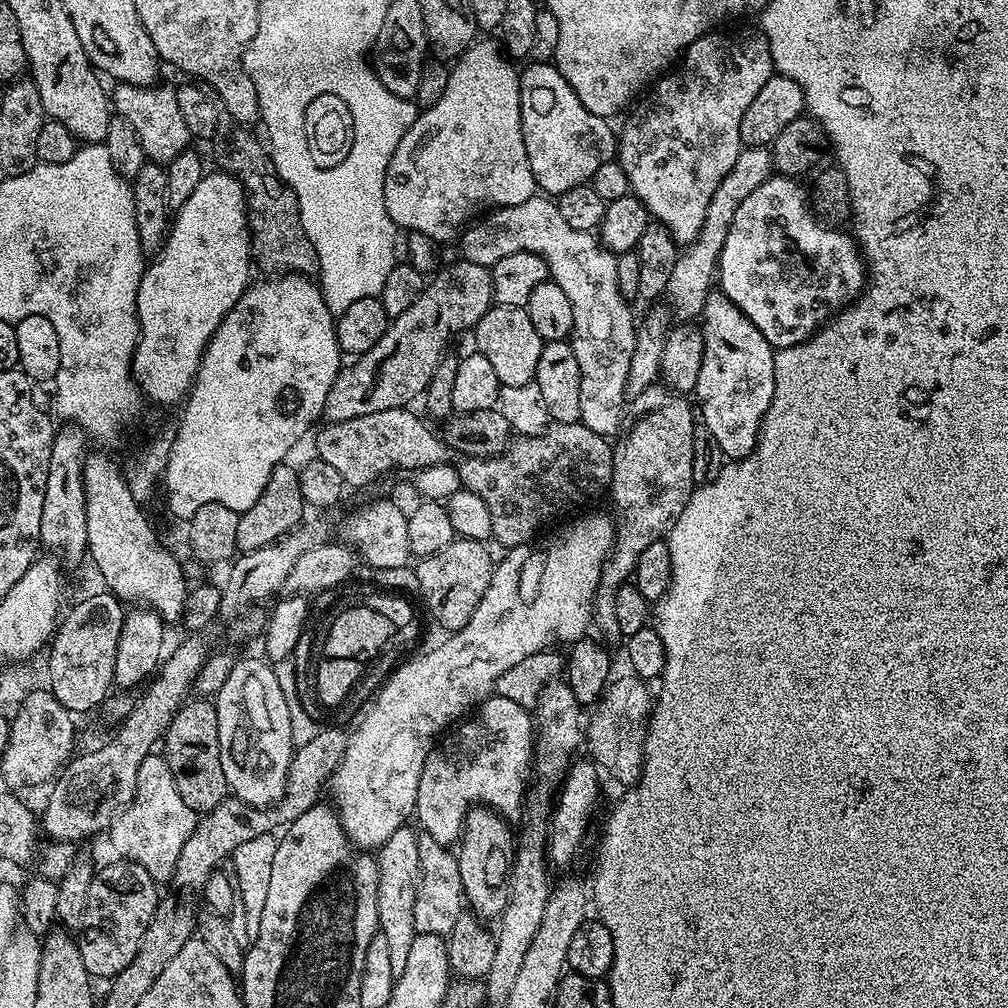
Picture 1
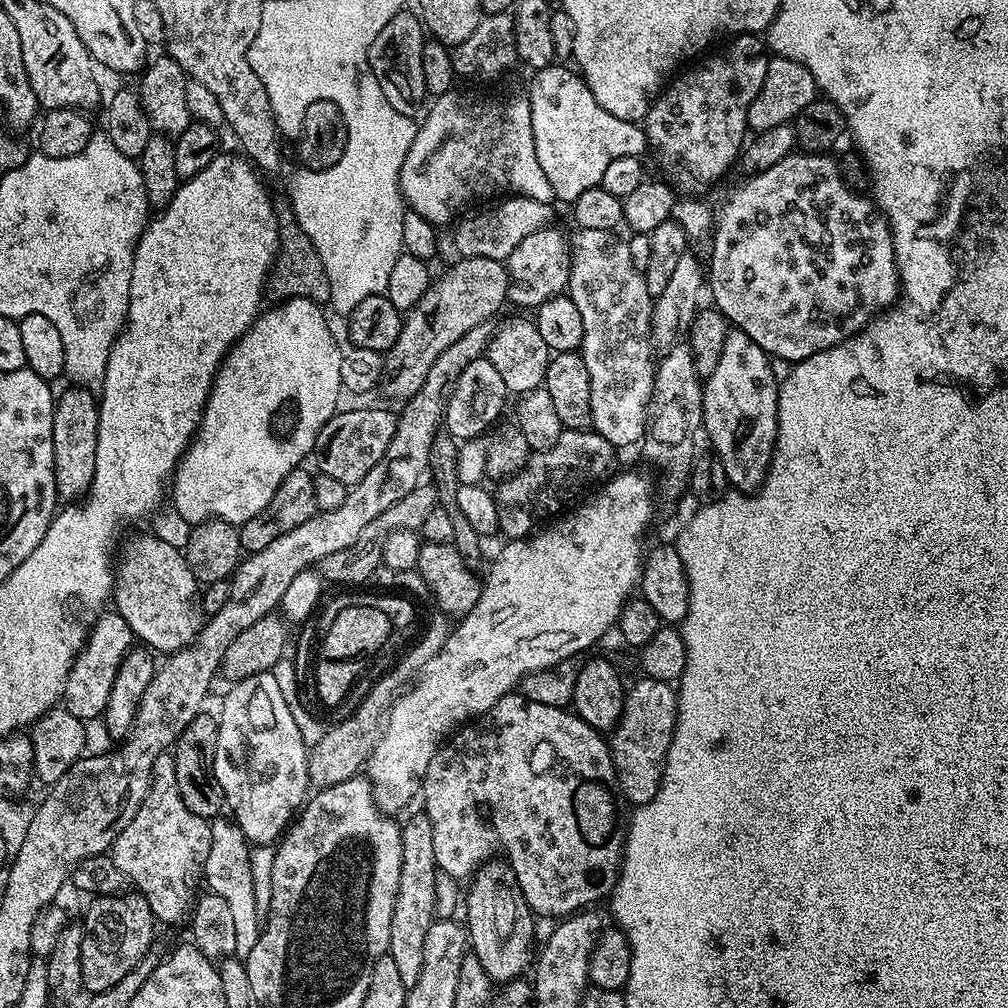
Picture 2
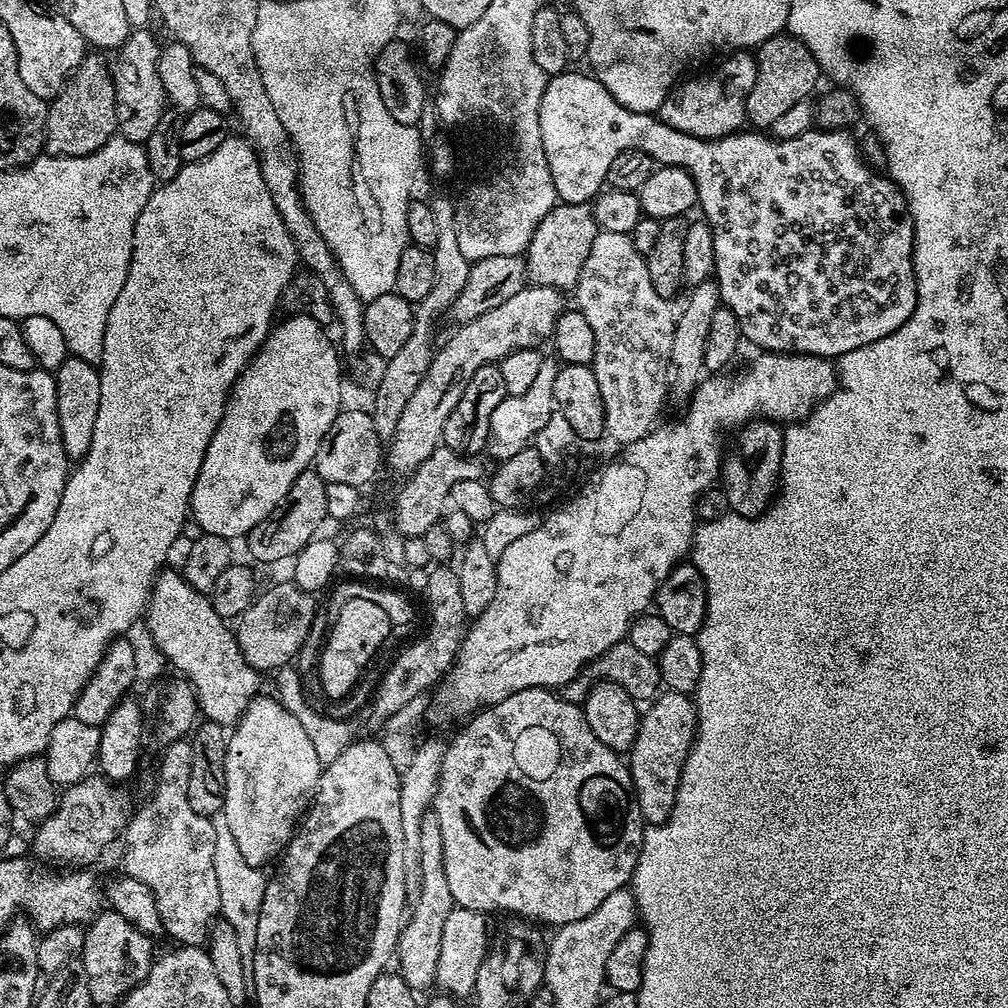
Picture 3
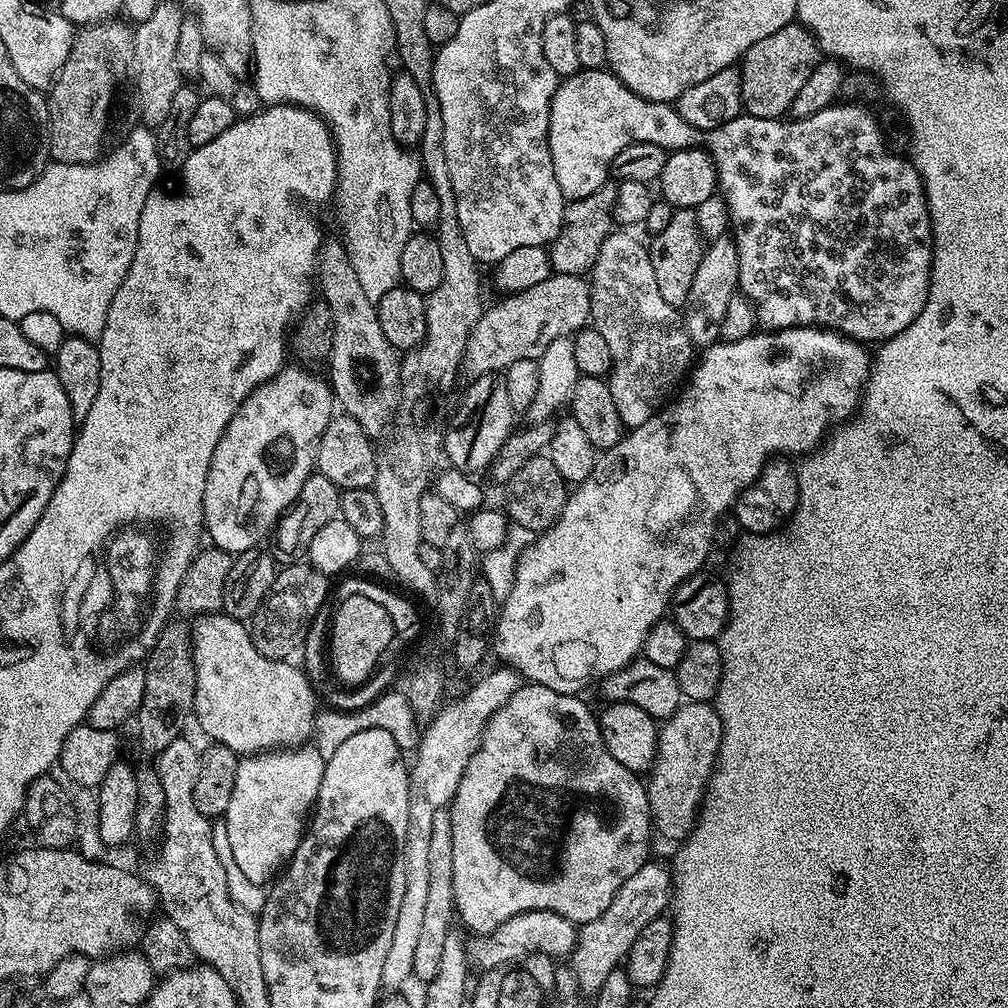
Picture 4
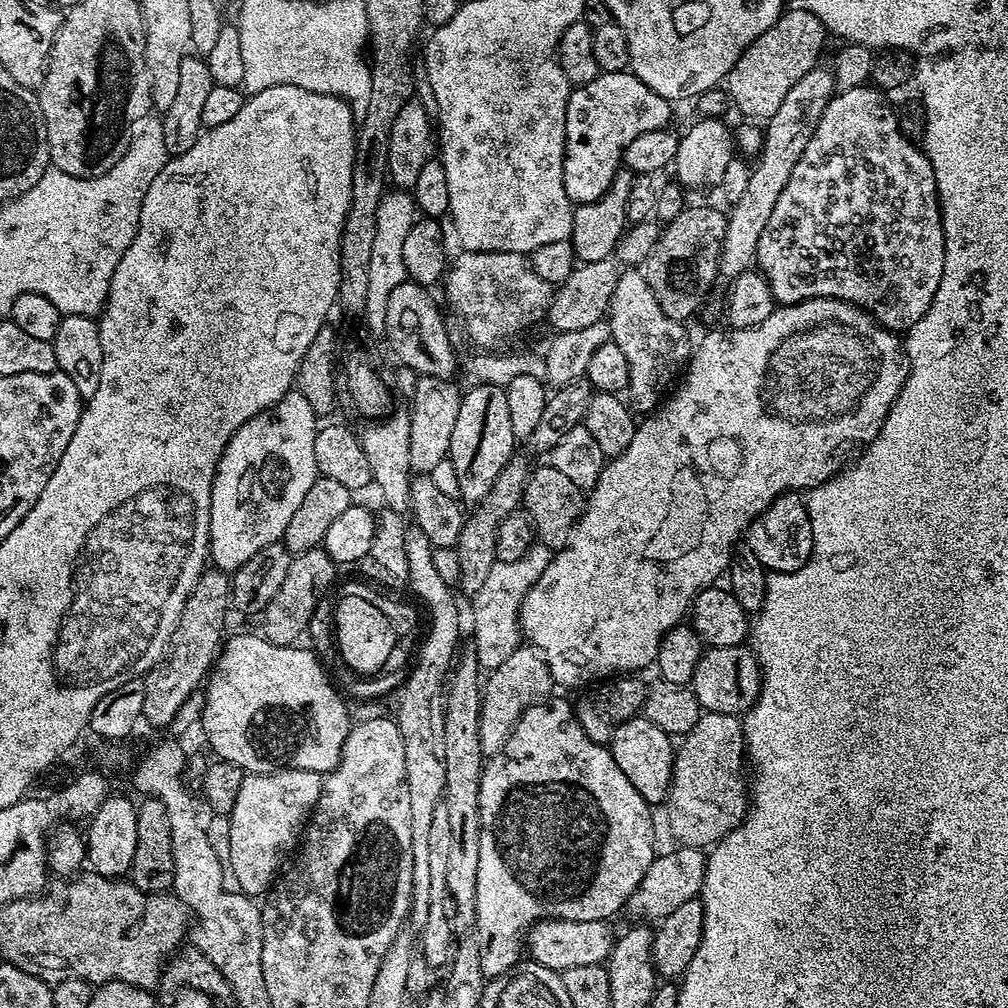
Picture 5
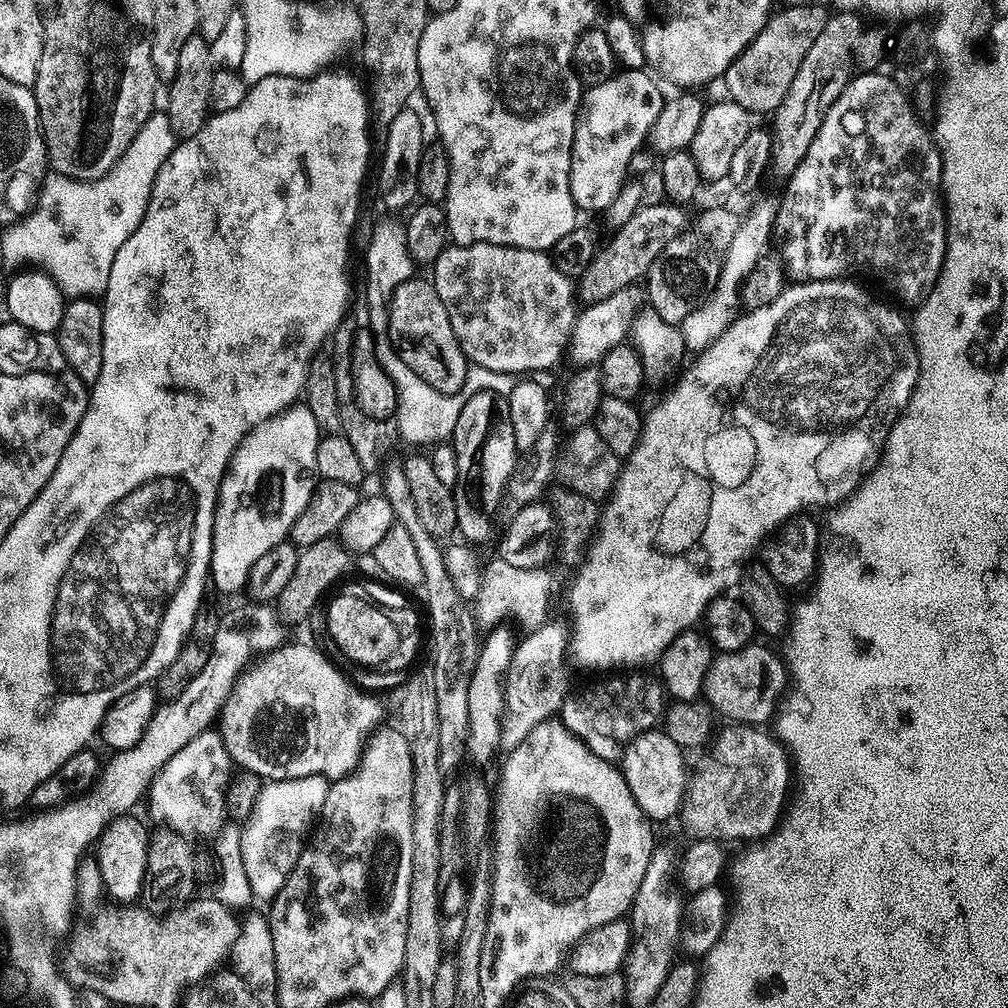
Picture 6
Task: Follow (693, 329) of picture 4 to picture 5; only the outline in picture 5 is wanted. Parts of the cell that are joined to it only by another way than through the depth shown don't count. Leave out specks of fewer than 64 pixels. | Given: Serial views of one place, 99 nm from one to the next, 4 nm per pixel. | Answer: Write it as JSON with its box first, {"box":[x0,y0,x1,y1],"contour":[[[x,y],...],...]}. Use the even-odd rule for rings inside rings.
{"box":[719,67,836,282],"contour":[[[831,67],[811,68],[806,74],[802,74],[802,78],[798,78],[798,82],[794,82],[794,86],[786,93],[786,98],[782,98],[782,106],[778,106],[778,110],[774,110],[774,114],[768,117],[763,129],[764,144],[758,153],[760,161],[751,169],[742,198],[727,213],[728,225],[720,247],[719,271],[723,279],[725,276],[725,281],[730,282],[738,274],[753,267],[758,238],[762,238],[762,230],[766,222],[770,222],[770,214],[774,214],[774,202],[778,202],[778,194],[786,190],[786,182],[790,182],[790,174],[794,174],[794,166],[798,158],[802,158],[836,89]]]}

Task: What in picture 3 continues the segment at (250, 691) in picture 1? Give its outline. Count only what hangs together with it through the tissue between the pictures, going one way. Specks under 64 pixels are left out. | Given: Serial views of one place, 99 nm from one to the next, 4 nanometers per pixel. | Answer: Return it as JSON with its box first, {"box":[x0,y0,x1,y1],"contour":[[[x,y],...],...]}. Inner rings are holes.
{"box":[222,694,322,869],"contour":[[[257,694],[248,703],[246,710],[231,729],[224,763],[226,790],[222,809],[230,822],[231,833],[238,842],[239,853],[250,866],[258,869],[263,869],[264,864],[270,863],[272,859],[275,861],[283,853],[301,823],[301,813],[311,805],[316,789],[320,787],[322,771],[314,745],[310,743],[306,730],[302,730],[298,718],[294,718],[294,714],[290,714],[290,710],[286,710],[275,695],[264,695]]]}

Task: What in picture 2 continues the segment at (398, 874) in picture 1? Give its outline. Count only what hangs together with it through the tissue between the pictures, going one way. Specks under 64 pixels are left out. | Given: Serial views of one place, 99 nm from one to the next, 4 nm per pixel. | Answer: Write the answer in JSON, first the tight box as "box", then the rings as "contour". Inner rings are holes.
{"box":[387,810,438,989],"contour":[[[416,810],[408,821],[403,821],[400,833],[402,834],[402,874],[398,882],[394,914],[390,918],[390,942],[387,955],[394,958],[402,982],[410,989],[422,974],[422,954],[426,946],[426,934],[433,920],[437,919],[438,869],[434,858],[434,826],[430,826],[430,818],[425,812]]]}

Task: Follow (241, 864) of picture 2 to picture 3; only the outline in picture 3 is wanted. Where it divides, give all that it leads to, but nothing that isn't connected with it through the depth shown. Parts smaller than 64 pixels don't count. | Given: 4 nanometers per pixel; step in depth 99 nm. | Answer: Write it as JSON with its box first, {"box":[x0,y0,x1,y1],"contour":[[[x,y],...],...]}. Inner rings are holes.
{"box":[211,812,267,976],"contour":[[[216,812],[211,818],[214,826],[214,874],[217,875],[221,919],[234,926],[238,950],[241,951],[242,970],[249,976],[253,972],[253,954],[257,946],[258,917],[261,913],[262,898],[265,897],[267,877],[263,871],[250,866],[239,853],[238,842],[231,833],[230,822],[224,812]]]}

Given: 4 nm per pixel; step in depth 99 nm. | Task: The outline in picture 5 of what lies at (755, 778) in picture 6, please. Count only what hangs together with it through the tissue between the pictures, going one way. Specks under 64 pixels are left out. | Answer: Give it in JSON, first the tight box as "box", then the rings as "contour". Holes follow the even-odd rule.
{"box":[666,711,750,850],"contour":[[[705,711],[698,718],[697,724],[682,736],[674,752],[672,784],[668,788],[666,809],[668,808],[668,828],[677,840],[675,843],[701,850],[711,849],[743,822],[749,803],[750,788],[746,783],[746,749],[741,717]]]}

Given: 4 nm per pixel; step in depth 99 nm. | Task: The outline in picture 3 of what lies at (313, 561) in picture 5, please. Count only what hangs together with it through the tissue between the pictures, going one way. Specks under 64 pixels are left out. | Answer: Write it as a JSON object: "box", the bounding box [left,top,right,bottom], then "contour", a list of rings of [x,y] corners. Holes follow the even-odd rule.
{"box":[234,582,317,674],"contour":[[[295,582],[287,583],[276,584],[265,592],[263,589],[243,616],[239,617],[234,628],[242,658],[246,658],[246,662],[250,662],[250,666],[261,674],[272,674],[289,667],[297,659],[300,649],[317,623],[317,597],[301,590]]]}

